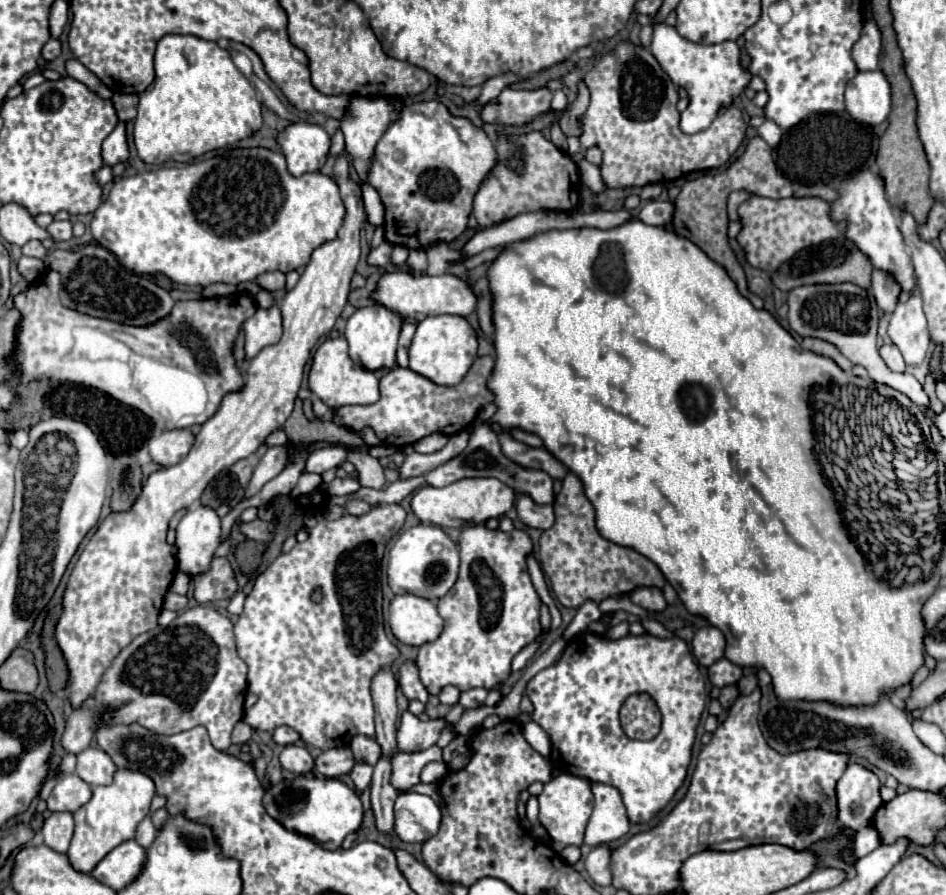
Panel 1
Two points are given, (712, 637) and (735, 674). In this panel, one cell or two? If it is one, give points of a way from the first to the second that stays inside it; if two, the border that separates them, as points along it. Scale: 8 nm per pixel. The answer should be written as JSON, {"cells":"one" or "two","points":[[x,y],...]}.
{"cells":"two","points":[[706,670],[711,665],[714,665],[715,661],[719,661],[719,659],[722,659],[724,656]]}

